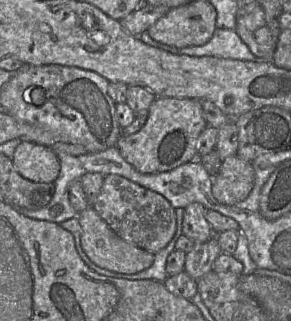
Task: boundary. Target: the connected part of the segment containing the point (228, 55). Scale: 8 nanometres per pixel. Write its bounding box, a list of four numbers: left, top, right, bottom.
[176,28,258,61]

